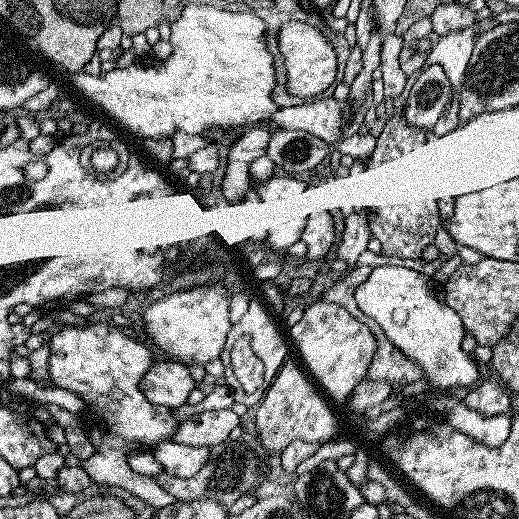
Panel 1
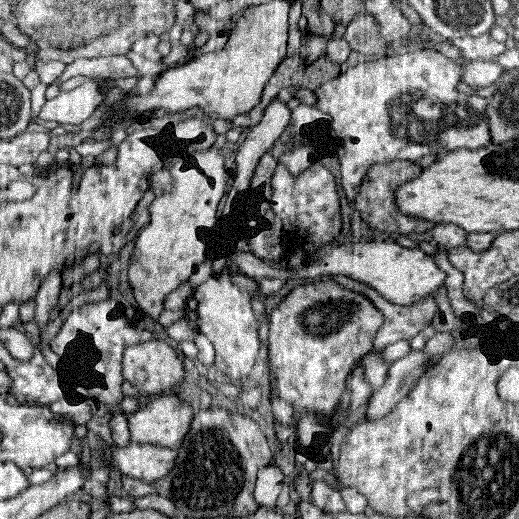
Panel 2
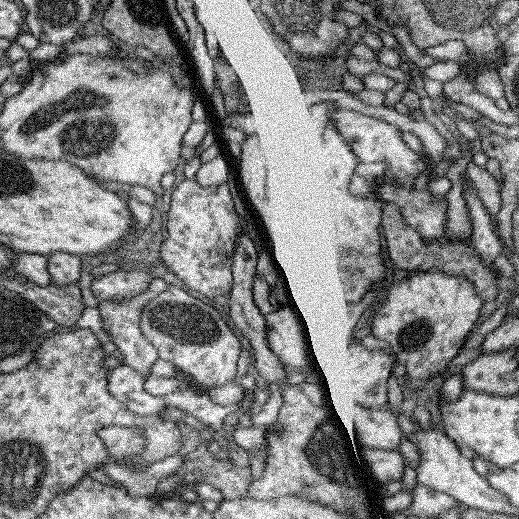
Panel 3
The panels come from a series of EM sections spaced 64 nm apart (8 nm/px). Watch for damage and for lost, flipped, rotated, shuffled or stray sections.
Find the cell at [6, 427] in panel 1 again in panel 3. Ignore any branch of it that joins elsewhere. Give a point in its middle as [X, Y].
[509, 430]

